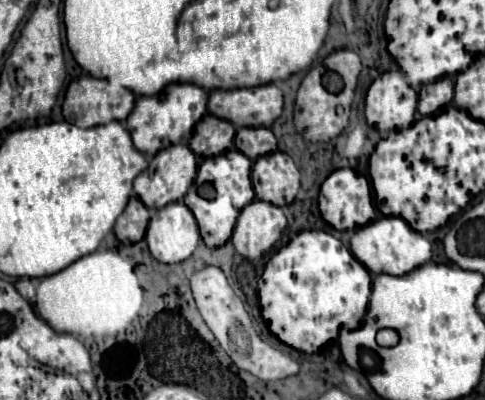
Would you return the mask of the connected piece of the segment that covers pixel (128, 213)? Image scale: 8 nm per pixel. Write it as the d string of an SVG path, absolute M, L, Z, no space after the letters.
M131 196L127 208L117 218L113 232L121 244L135 244L135 242L143 240L147 222L149 222L147 208L143 206L143 202L139 202L139 198Z

